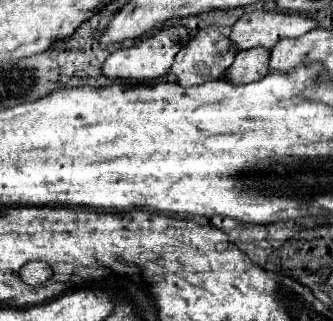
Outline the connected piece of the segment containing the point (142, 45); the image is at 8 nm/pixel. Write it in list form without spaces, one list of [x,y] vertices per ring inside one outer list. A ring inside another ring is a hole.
[[[164,27],[156,35],[144,37],[138,45],[124,47],[124,49],[118,49],[112,55],[108,55],[108,59],[104,61],[104,67],[102,67],[104,75],[108,75],[108,77],[120,77],[120,79],[140,79],[140,81],[162,77],[172,67],[176,53],[188,41],[190,41],[190,35],[188,35],[186,27]]]

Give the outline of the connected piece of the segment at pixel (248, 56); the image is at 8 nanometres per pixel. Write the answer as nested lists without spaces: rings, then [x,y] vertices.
[[[252,47],[242,49],[234,61],[234,65],[222,75],[224,79],[242,85],[252,83],[268,75],[268,63],[270,63],[270,51],[264,47]]]

